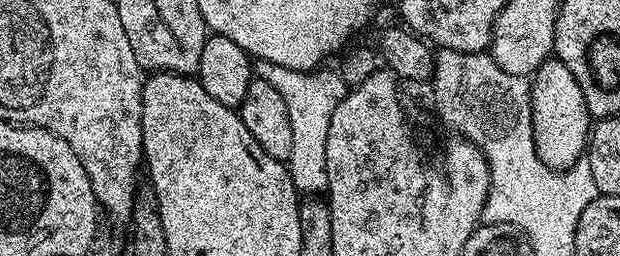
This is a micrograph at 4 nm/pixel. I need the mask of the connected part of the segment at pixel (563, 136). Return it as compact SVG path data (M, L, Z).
M548 58L531 80L531 125L535 149L545 166L562 170L573 166L586 153L591 139L593 118L585 106L585 94L577 86L577 78L569 74L558 58Z

